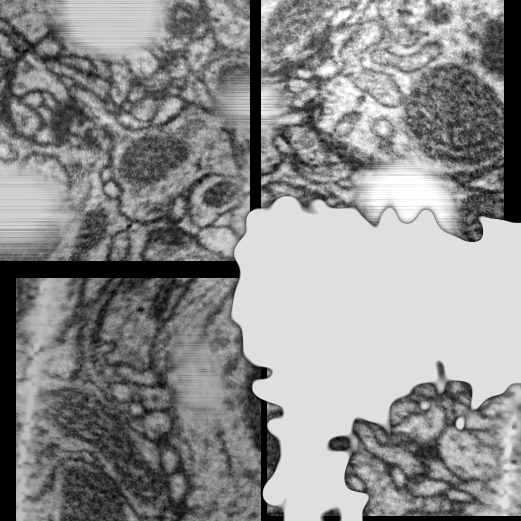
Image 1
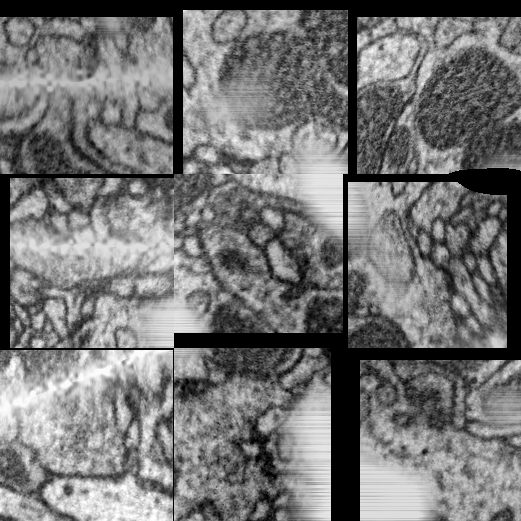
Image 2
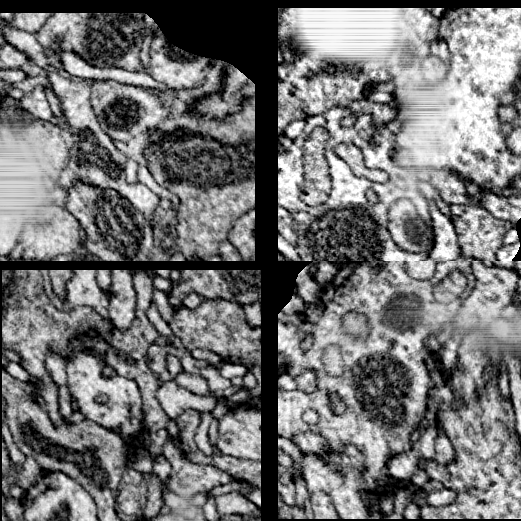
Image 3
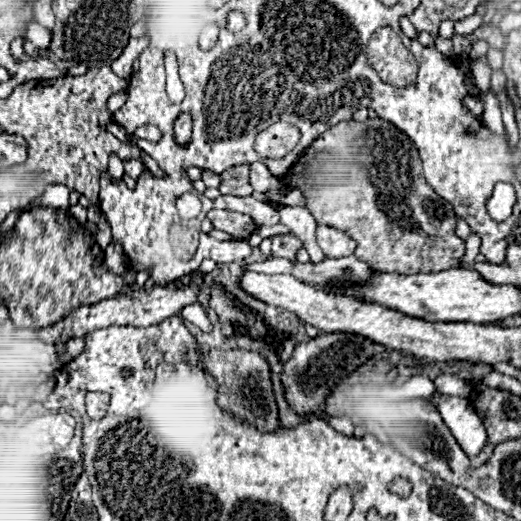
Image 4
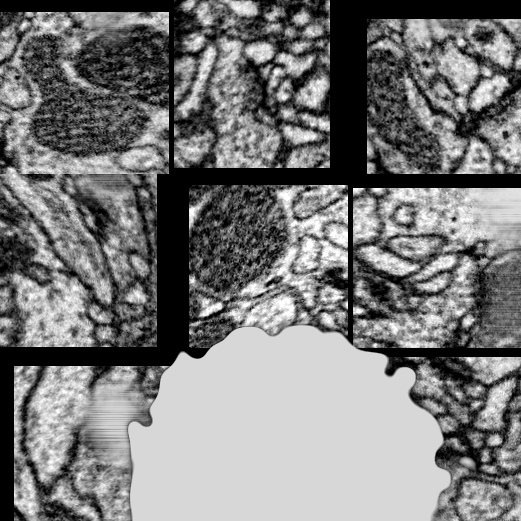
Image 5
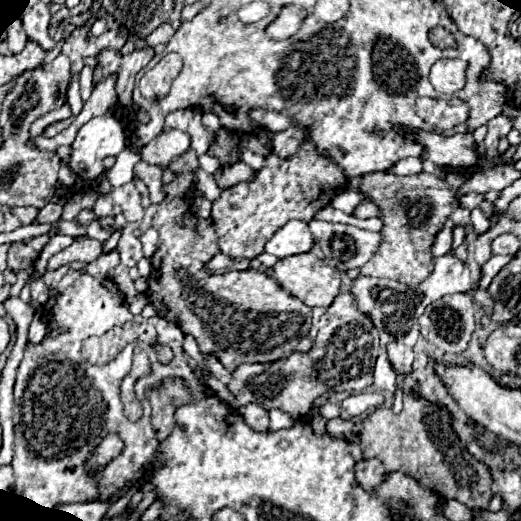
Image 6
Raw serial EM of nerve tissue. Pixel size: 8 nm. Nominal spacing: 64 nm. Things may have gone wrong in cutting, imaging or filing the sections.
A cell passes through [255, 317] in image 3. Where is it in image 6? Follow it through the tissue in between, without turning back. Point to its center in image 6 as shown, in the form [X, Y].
[218, 261]

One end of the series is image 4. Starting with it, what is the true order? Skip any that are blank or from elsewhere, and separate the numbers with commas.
4, 2, 5, 1, 6, 3

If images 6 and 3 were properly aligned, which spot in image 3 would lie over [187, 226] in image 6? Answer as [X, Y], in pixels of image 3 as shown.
[207, 318]

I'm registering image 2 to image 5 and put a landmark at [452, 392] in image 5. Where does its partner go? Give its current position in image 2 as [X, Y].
[487, 301]

